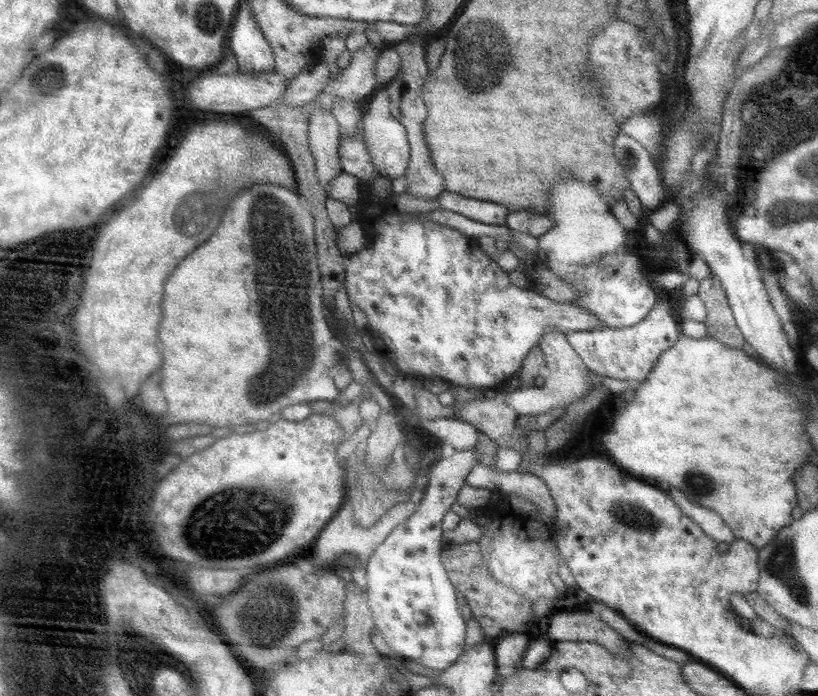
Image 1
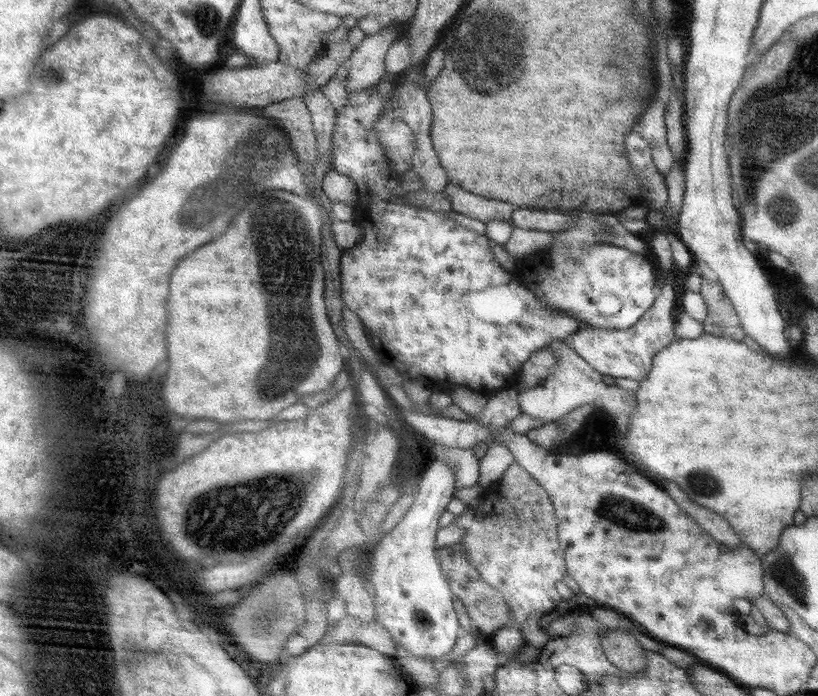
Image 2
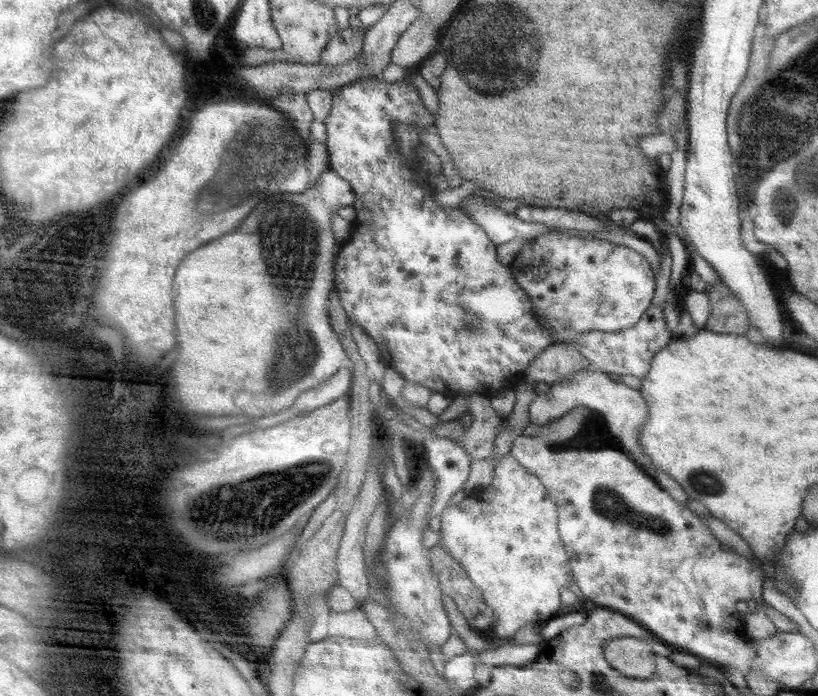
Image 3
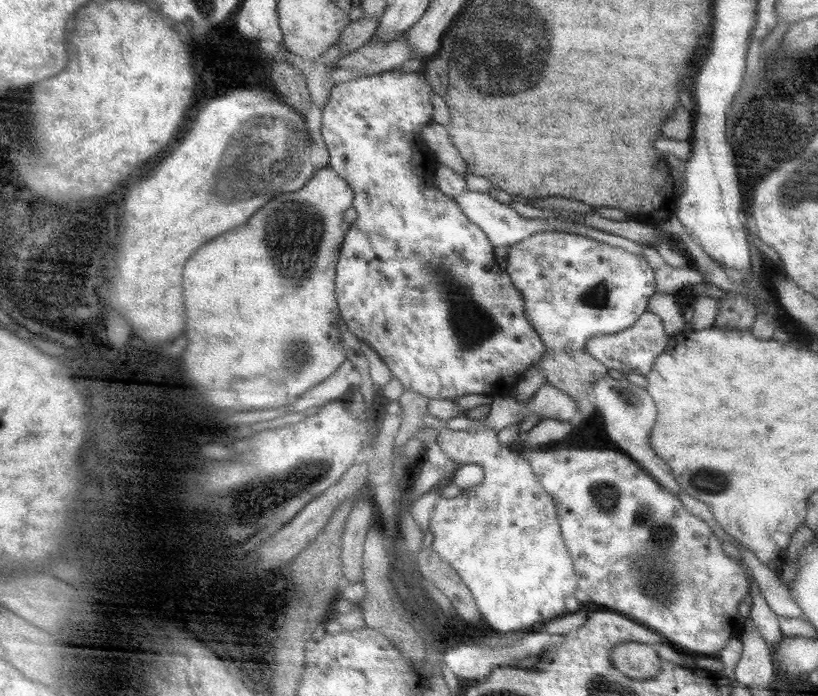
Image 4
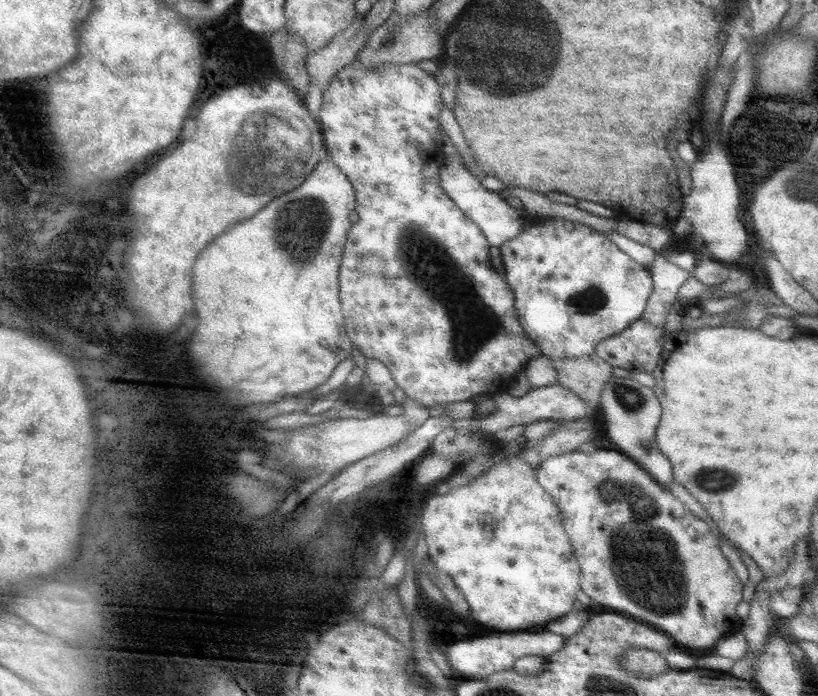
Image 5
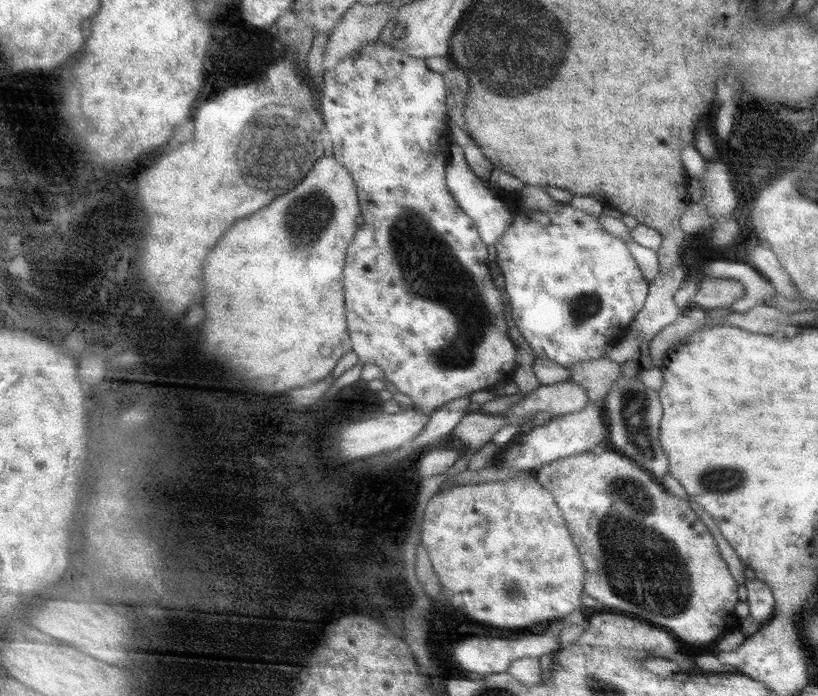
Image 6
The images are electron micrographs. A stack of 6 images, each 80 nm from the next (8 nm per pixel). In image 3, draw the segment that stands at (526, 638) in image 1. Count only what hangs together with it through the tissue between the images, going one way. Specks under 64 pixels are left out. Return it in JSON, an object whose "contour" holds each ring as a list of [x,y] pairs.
{"contour":[[[474,392],[454,396],[458,397],[469,402],[468,413],[473,416],[473,421],[456,443],[465,450],[472,461],[491,458],[494,465],[494,480],[482,490],[467,493],[460,503],[450,502],[445,506],[439,514],[439,531],[442,532],[439,546],[447,550],[450,556],[465,568],[468,578],[479,588],[484,602],[494,613],[492,634],[496,635],[498,640],[507,643],[514,633],[527,624],[545,623],[553,618],[563,606],[560,599],[562,588],[569,588],[574,578],[569,567],[569,556],[559,533],[559,516],[555,500],[535,474],[524,468],[511,452],[504,456],[495,455],[495,437],[504,422],[494,411],[492,399]]]}

